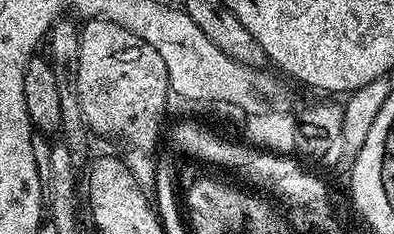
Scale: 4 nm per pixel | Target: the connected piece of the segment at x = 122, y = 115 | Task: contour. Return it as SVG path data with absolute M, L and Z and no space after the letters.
M105 18L96 20L86 20L83 23L82 37L76 40L76 63L78 69L74 77L76 78L76 94L78 95L78 105L82 111L82 116L86 119L86 127L93 133L95 137L107 136L110 140L116 140L124 144L128 139L134 140L134 143L149 143L154 140L154 134L157 130L163 130L164 122L162 119L166 116L166 99L171 99L170 83L168 82L168 70L164 66L164 58L160 58L160 54L156 54L156 50L152 50L152 46L148 46L148 42L144 42L144 38L136 38L136 34L132 34L128 30L124 30L120 26L116 26L112 22L108 22Z

